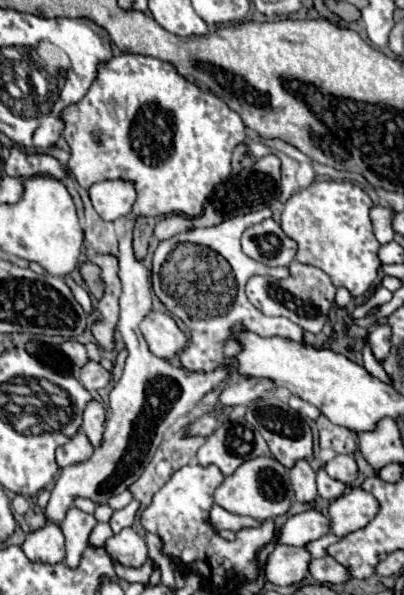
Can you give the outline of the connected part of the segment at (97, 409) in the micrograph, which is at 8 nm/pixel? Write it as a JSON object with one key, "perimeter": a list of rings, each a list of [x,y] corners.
{"perimeter":[[[91,400],[85,406],[81,430],[87,434],[87,438],[91,440],[93,446],[99,446],[101,434],[105,430],[105,410],[103,410],[103,404],[99,400]]]}

